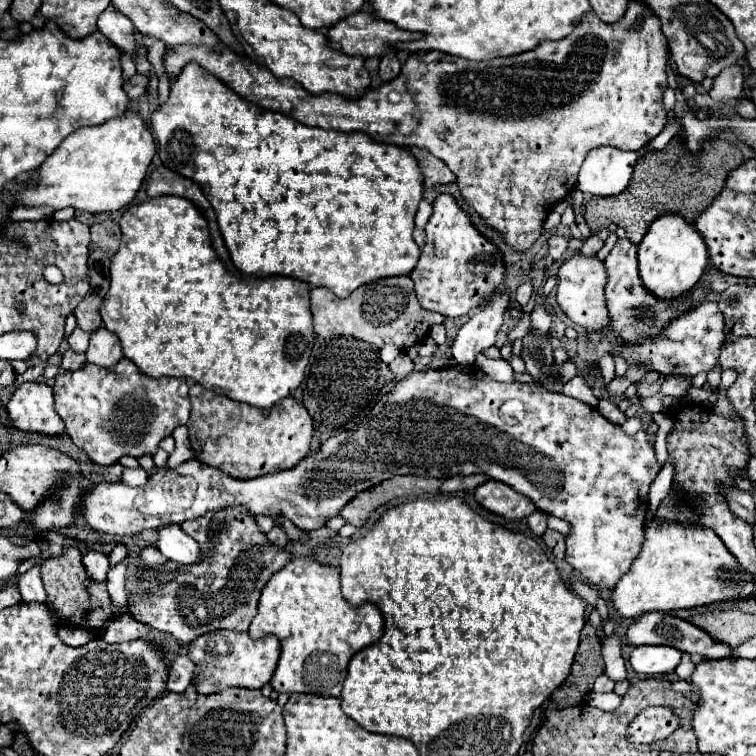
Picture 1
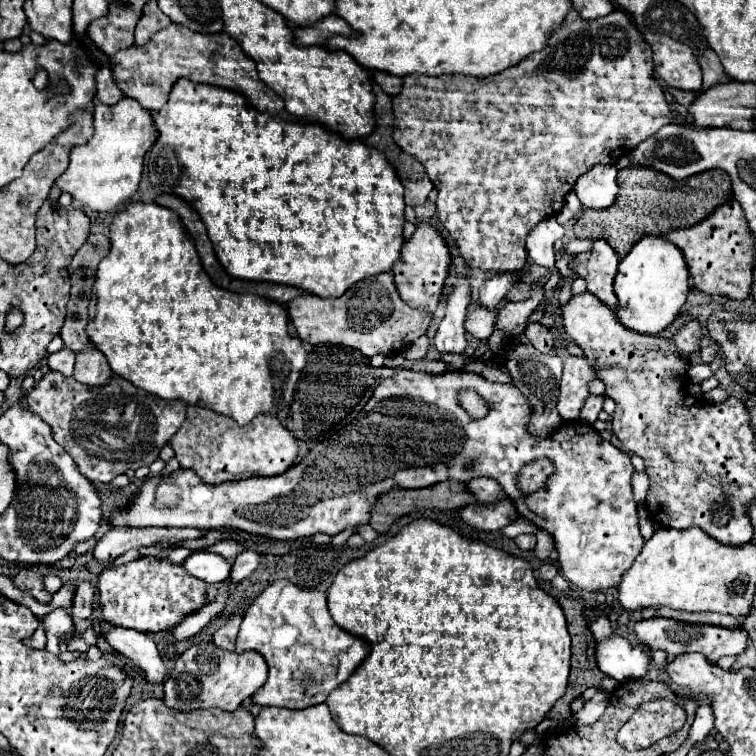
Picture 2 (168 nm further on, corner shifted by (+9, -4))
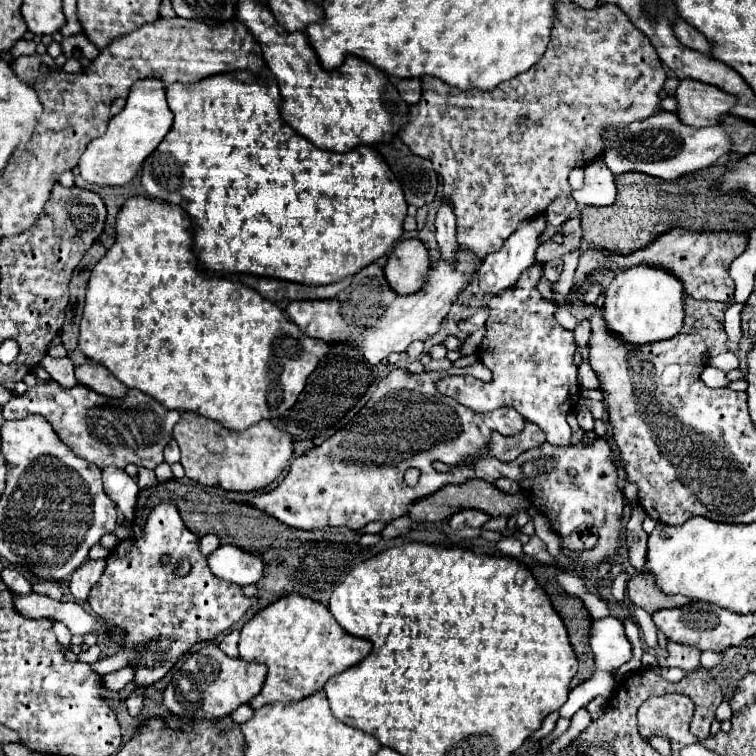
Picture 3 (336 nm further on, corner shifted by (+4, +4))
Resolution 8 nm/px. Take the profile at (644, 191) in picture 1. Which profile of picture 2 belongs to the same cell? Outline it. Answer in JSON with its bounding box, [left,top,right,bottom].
[575,167,733,259]

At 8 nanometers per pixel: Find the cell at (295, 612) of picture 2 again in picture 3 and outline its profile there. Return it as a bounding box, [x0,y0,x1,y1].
[238,593,372,709]

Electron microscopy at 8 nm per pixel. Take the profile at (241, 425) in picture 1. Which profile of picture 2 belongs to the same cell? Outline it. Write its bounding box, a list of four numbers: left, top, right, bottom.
[169,405,297,483]

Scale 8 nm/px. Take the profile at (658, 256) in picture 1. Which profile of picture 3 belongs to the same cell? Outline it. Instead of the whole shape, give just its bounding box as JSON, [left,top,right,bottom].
[604,263,684,345]

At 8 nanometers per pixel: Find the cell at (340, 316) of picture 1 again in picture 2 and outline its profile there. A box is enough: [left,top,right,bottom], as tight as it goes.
[287,273,433,357]

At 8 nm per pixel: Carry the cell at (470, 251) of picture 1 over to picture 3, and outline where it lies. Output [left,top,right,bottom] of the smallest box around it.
[384,239,430,295]

